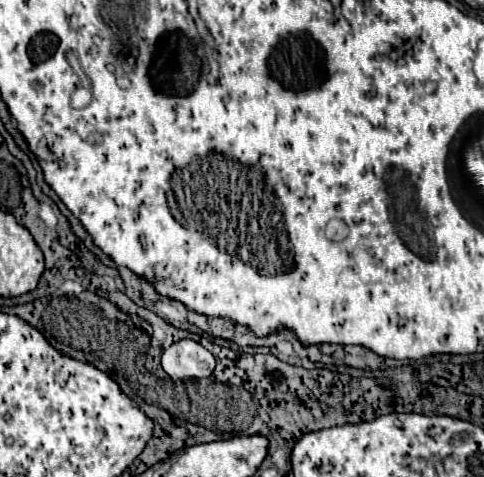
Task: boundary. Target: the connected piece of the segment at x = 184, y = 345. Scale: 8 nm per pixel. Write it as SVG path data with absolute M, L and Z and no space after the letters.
M184 338L162 354L162 368L174 380L206 378L214 370L214 356L196 340Z

